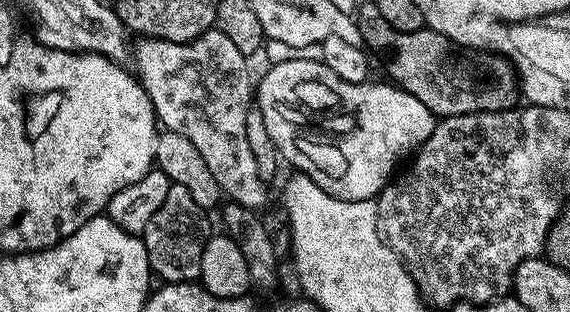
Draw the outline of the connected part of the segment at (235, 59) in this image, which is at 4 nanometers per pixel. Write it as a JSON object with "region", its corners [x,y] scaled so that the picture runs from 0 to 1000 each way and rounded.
{"region":[[[368,96],[337,141],[293,135],[291,128],[265,128],[247,122],[237,141],[237,192],[247,202],[244,256],[254,276],[254,298],[268,330],[268,369],[275,375],[281,407],[291,423],[318,429],[340,465],[363,519],[363,535],[375,561],[377,583],[389,619],[407,651],[423,654],[430,667],[458,673],[472,641],[468,577],[456,564],[454,532],[440,465],[433,449],[433,365],[447,321],[447,269],[437,260],[437,202],[432,179],[398,122],[398,109]]]}

